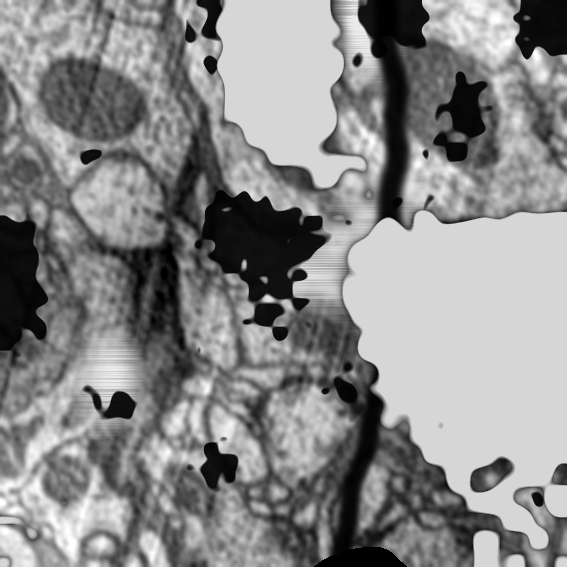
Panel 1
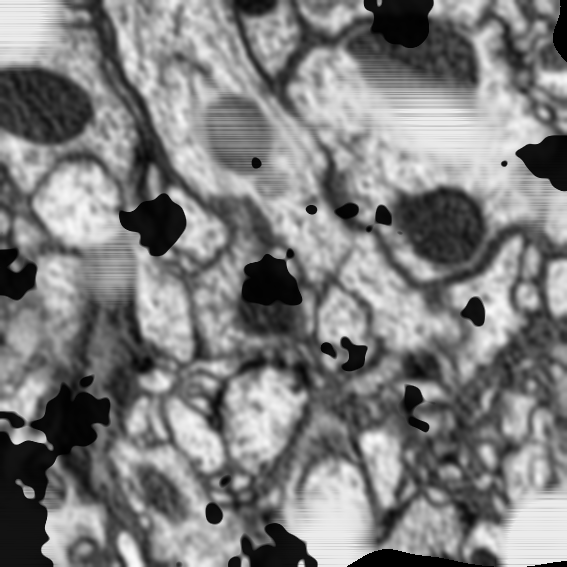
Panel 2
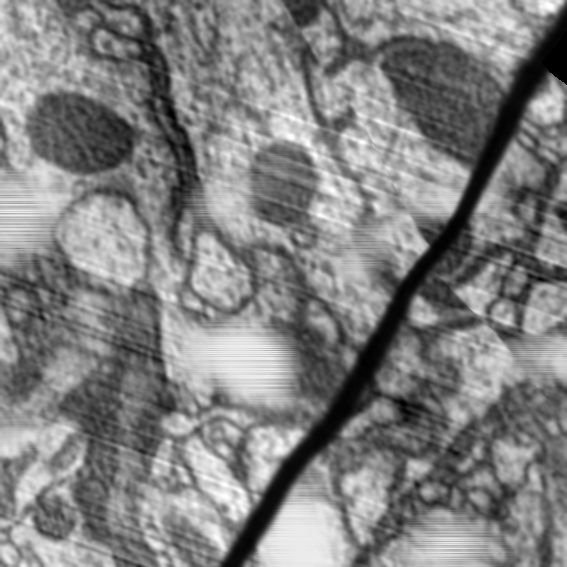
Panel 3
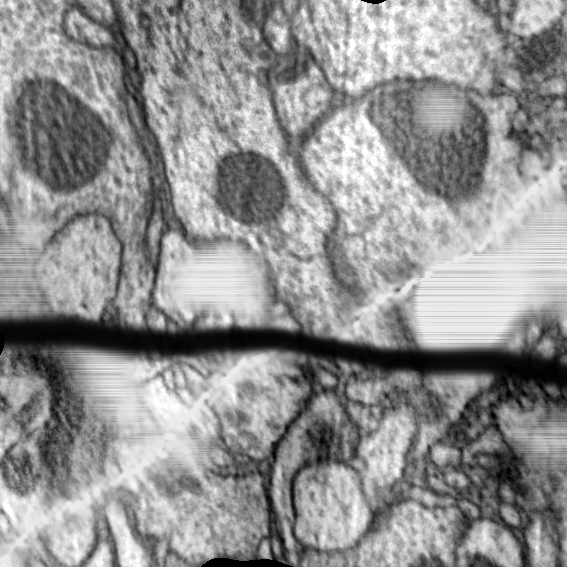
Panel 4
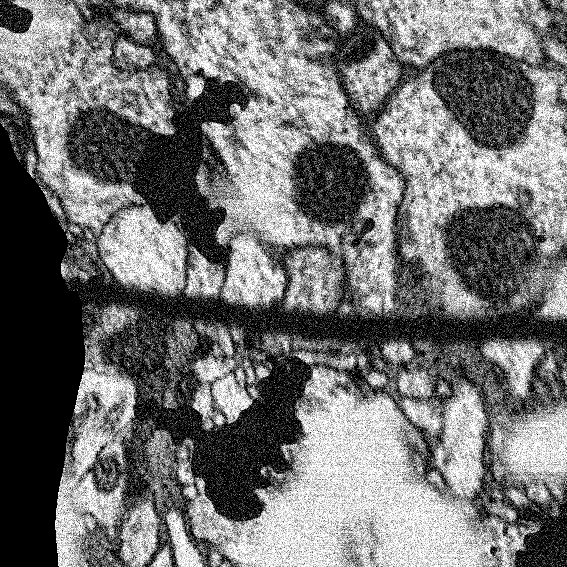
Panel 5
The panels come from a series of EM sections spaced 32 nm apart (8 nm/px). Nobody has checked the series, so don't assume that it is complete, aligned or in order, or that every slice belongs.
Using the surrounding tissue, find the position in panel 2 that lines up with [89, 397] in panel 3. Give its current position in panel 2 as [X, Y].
[53, 357]

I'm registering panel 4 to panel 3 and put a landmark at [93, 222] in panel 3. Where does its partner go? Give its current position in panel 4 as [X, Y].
[73, 250]

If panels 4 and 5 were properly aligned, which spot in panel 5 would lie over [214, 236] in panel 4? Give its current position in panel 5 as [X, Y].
[294, 245]

